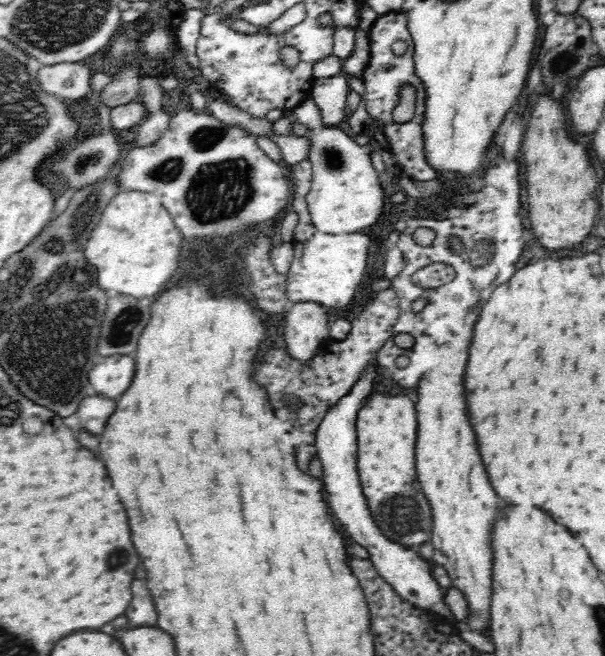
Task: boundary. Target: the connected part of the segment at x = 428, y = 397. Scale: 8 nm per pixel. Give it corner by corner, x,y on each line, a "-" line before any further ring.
478,300
474,308
466,312
464,328
458,328
458,332
453,331
448,342
438,346
440,364
418,380
415,471
433,510
433,533
430,540
434,545
432,559
449,572
454,587
463,588
473,606
475,615
467,622
469,626
488,634
483,630
482,622
489,616
489,599
492,594
490,528
492,514
502,500
490,484
484,460
478,450
478,438
468,416
468,394
464,384
474,326
480,318
480,310
482,300

